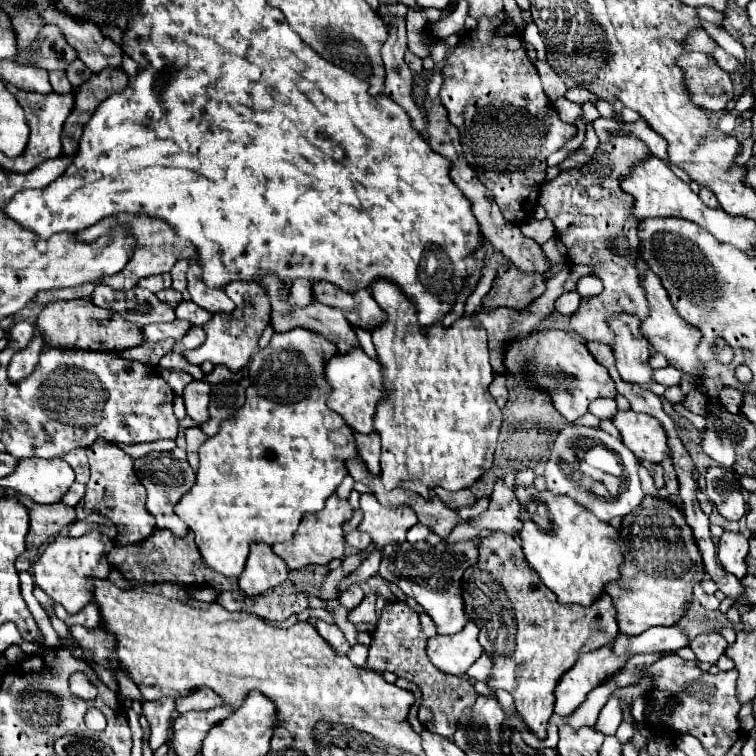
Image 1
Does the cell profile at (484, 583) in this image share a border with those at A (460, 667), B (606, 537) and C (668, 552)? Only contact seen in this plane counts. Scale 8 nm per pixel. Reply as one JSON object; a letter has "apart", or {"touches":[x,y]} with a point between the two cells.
{"A":{"touches":[478,632]},"B":{"touches":[546,585]},"C":{"touches":[615,609]}}

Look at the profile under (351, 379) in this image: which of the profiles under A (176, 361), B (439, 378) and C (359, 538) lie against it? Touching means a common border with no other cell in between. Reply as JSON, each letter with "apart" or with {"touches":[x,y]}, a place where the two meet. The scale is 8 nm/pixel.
{"A":"apart","B":{"touches":[381,394]},"C":"apart"}

